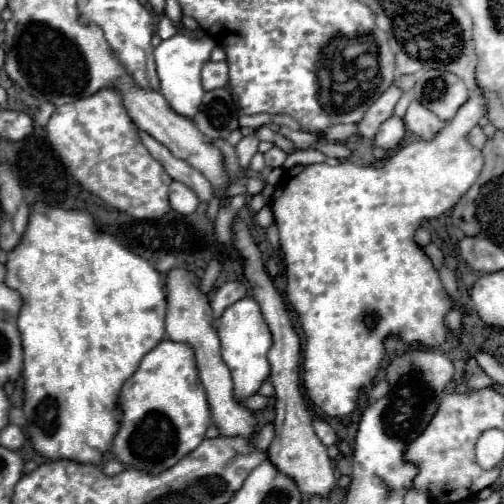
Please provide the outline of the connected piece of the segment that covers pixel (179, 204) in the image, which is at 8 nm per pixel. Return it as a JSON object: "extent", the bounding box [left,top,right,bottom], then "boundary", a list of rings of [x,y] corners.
{"extent":[170,182,198,214],"boundary":[[[172,182],[170,184],[170,206],[178,214],[192,214],[198,208],[198,196],[184,184]]]}

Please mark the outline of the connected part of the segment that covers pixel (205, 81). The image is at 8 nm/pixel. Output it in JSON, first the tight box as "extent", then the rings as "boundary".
{"extent":[202,62,228,92],"boundary":[[[206,62],[202,68],[202,86],[206,92],[228,86],[228,64],[226,62]]]}

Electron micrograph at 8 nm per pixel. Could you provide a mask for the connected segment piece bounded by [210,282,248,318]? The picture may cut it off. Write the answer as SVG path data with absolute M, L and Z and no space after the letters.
M226 282L224 286L220 286L216 290L216 294L212 296L212 300L210 300L212 310L214 310L214 318L220 318L222 312L228 306L232 306L234 302L246 298L246 294L248 294L248 290L246 290L246 286L242 282Z

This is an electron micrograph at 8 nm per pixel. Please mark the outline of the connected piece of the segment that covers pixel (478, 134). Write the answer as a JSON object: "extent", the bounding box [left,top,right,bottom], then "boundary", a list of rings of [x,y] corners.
{"extent":[468,126,486,148],"boundary":[[[474,126],[468,134],[468,142],[474,146],[474,148],[482,148],[486,144],[486,134],[482,132],[480,126]]]}

